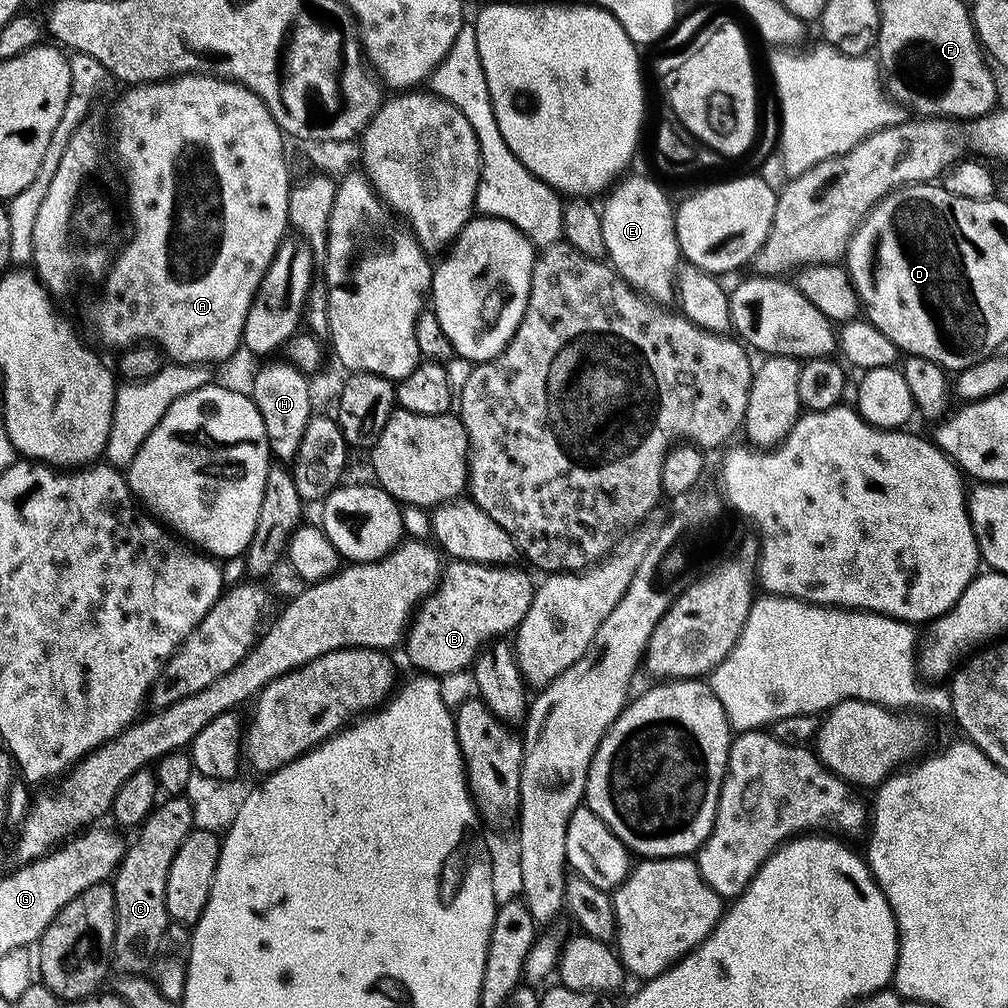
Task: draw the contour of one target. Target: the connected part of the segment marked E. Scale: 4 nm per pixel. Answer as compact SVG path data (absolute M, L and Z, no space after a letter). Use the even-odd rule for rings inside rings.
M628 174L612 185L599 209L602 238L606 242L606 260L641 296L664 306L671 301L678 269L682 264L680 243L676 237L674 204L648 176Z

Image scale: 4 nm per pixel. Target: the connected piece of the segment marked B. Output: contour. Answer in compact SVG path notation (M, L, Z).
M452 560L449 565L443 569L440 583L421 600L406 629L413 669L437 678L465 671L485 645L504 638L507 632L515 633L530 610L534 591L534 580L516 566L475 564L473 560Z

